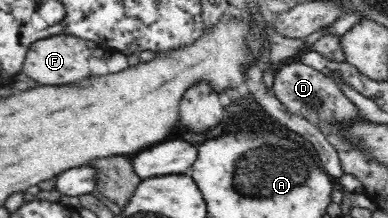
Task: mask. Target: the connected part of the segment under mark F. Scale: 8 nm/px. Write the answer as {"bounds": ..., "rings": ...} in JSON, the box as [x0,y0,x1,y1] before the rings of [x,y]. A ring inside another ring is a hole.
{"bounds":[22,34,91,85],"rings":[[[69,34],[53,35],[29,44],[22,64],[22,72],[39,85],[75,84],[75,82],[83,81],[85,76],[91,76],[91,68],[89,68],[91,57],[91,49],[87,47],[85,39]]]}

